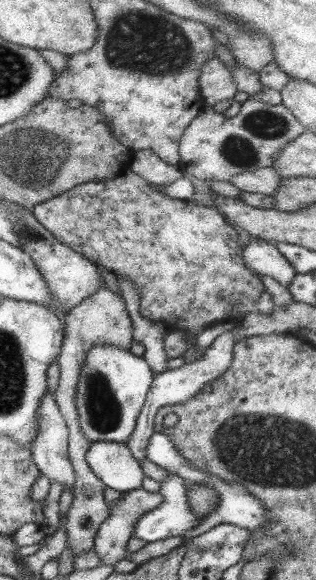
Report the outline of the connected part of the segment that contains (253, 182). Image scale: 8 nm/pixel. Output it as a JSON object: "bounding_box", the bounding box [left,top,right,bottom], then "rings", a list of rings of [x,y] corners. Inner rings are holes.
{"bounding_box":[230,167,282,196],"rings":[[[264,167],[255,171],[238,173],[231,178],[230,183],[241,191],[247,191],[247,193],[271,196],[276,192],[282,180],[282,175],[279,175],[272,167]]]}

